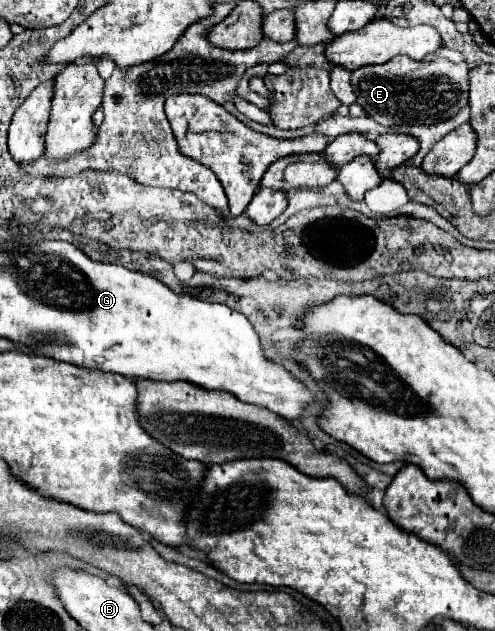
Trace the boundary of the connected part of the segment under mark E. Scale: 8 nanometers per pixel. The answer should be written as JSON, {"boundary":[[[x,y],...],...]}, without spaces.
{"boundary":[[[440,47],[430,61],[414,61],[406,55],[392,57],[382,65],[366,65],[352,71],[356,103],[380,125],[432,125],[446,121],[468,105],[468,65],[458,51]]]}

